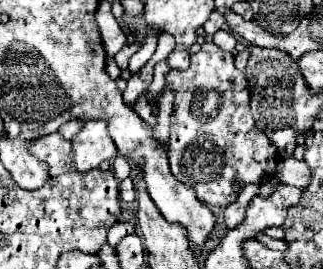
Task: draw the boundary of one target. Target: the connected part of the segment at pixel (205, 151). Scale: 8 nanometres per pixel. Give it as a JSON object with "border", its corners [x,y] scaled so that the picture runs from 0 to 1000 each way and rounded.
{"border":[[[622,175],[604,204],[591,204],[591,249],[579,264],[523,264],[517,279],[517,309],[529,323],[542,323],[542,398],[536,398],[536,428],[529,428],[529,509],[517,524],[517,554],[523,554],[523,613],[529,613],[529,643],[567,673],[573,688],[598,695],[610,717],[610,740],[647,770],[703,770],[709,755],[721,755],[740,725],[740,710],[771,688],[771,680],[796,680],[808,651],[833,651],[851,643],[851,613],[858,613],[858,561],[851,546],[827,524],[827,509],[789,480],[777,413],[771,413],[771,323],[765,323],[765,294],[759,271],[734,264],[721,242],[721,197],[709,190],[684,190],[672,175]]]}

